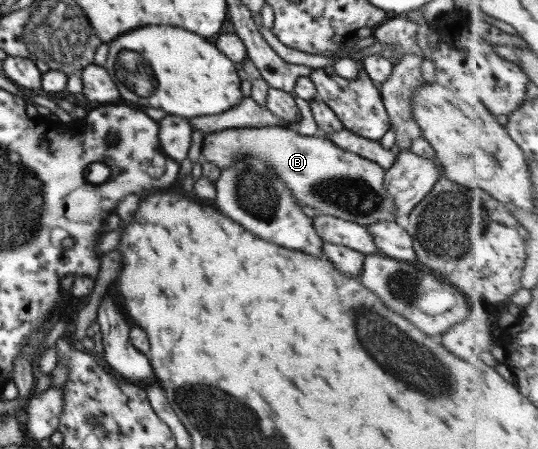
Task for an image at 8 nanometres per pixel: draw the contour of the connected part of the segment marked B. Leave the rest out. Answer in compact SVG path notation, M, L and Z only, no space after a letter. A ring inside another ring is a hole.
M283 127L234 128L206 133L202 154L206 162L212 162L220 170L230 167L240 155L252 155L262 159L262 163L273 168L277 179L283 182L298 203L310 206L319 214L330 215L362 226L370 226L376 222L394 222L394 199L388 195L385 186L386 170L378 163L362 158L362 156L341 150L326 137L319 135L301 136Z

